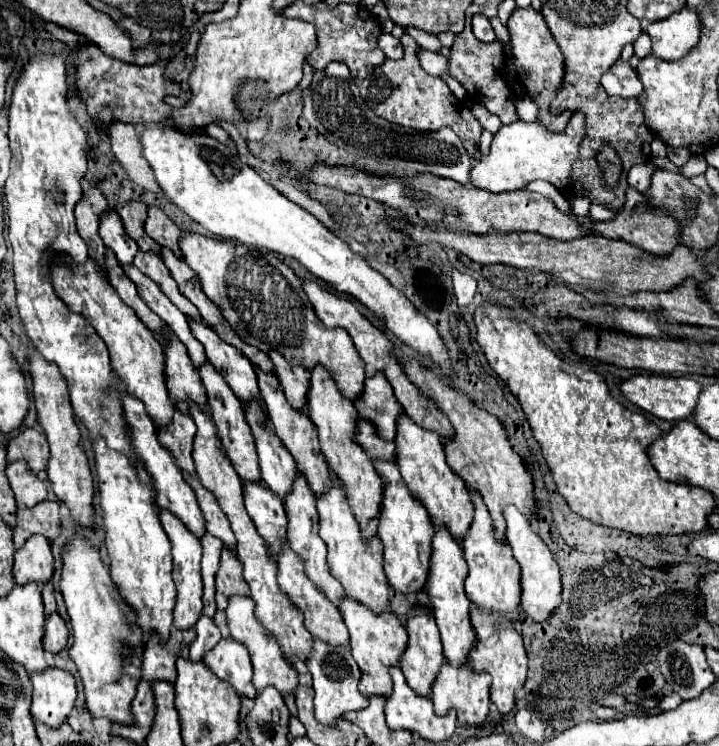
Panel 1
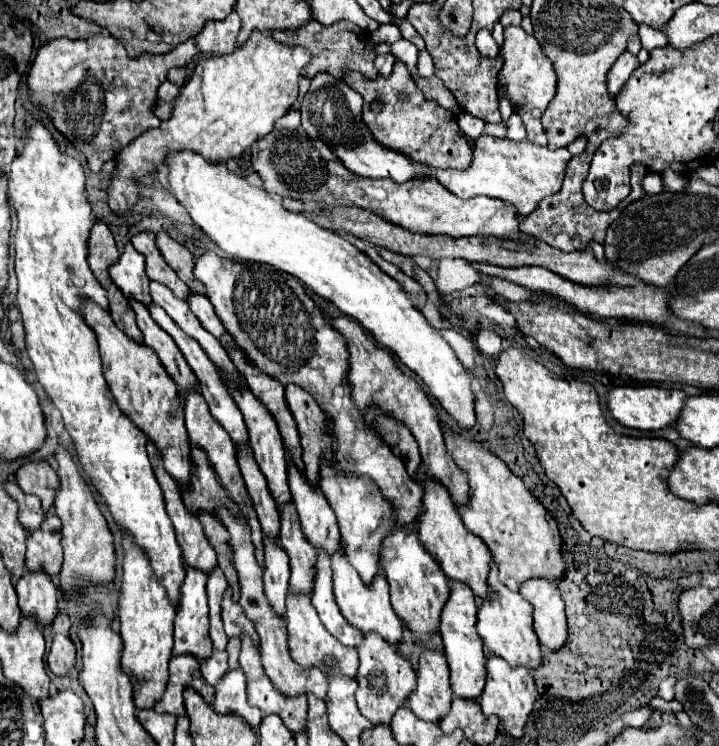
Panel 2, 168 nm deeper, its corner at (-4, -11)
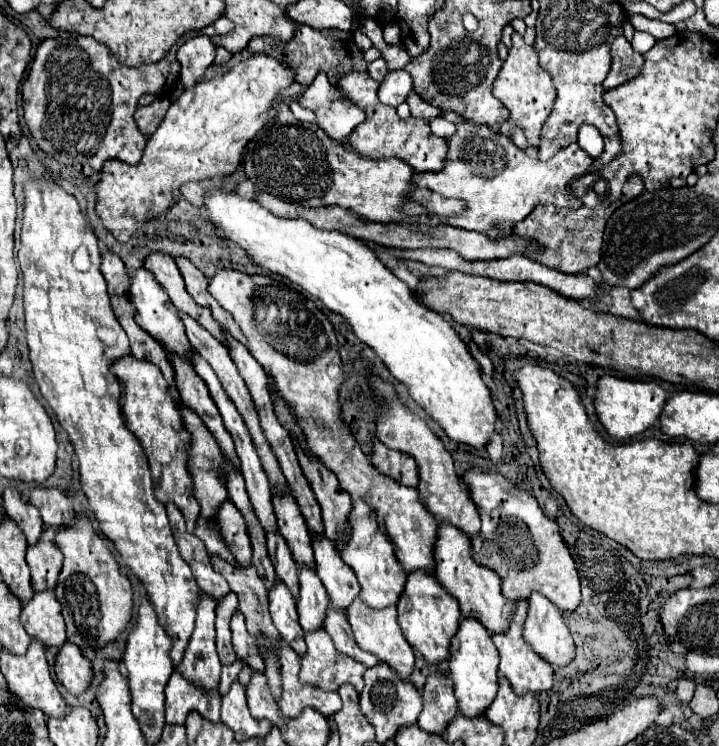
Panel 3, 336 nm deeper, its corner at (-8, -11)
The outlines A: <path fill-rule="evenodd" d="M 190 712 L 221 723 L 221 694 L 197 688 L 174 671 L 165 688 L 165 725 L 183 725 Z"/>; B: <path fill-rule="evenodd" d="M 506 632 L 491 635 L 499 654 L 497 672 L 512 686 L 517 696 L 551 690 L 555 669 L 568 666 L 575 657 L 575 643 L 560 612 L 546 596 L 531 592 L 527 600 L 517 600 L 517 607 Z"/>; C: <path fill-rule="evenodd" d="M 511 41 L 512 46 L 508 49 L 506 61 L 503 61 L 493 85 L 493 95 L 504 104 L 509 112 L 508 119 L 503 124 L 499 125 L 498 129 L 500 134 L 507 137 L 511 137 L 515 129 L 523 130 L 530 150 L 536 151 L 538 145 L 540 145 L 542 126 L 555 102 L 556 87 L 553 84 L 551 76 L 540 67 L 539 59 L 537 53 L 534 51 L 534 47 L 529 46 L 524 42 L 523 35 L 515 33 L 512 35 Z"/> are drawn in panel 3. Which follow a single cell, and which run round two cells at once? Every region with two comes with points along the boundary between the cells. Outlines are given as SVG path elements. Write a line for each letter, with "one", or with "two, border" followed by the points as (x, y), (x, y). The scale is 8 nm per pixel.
A: one
B: two, border (527, 600), (522, 639), (536, 654), (555, 668)
C: one

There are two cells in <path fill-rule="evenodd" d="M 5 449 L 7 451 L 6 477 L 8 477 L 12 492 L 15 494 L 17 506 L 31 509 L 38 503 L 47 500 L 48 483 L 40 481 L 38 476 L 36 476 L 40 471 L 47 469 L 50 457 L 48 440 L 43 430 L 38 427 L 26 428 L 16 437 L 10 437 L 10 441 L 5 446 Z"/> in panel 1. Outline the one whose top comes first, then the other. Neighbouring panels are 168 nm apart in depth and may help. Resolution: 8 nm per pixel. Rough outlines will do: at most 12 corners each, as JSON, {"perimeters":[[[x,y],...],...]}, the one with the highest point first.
{"perimeters":[[[38,427],[5,446],[7,462],[25,461],[34,474],[47,469],[49,444]],[[25,461],[7,462],[5,472],[17,506],[47,500],[48,483]]]}

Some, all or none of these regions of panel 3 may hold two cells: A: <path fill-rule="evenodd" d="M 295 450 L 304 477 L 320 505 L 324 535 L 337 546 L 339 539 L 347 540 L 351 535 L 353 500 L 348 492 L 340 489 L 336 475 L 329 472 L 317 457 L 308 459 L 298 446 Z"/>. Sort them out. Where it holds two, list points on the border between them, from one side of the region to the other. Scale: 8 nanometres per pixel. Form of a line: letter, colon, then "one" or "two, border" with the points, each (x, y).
A: one

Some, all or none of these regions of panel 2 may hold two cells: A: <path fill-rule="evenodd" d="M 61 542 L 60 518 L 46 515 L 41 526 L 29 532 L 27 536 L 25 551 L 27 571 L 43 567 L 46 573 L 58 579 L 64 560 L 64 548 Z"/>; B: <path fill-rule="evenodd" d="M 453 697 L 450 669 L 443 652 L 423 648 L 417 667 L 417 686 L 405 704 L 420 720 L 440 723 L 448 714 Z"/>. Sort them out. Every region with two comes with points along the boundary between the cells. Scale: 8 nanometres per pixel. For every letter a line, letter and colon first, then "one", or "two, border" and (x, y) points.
A: one
B: one

